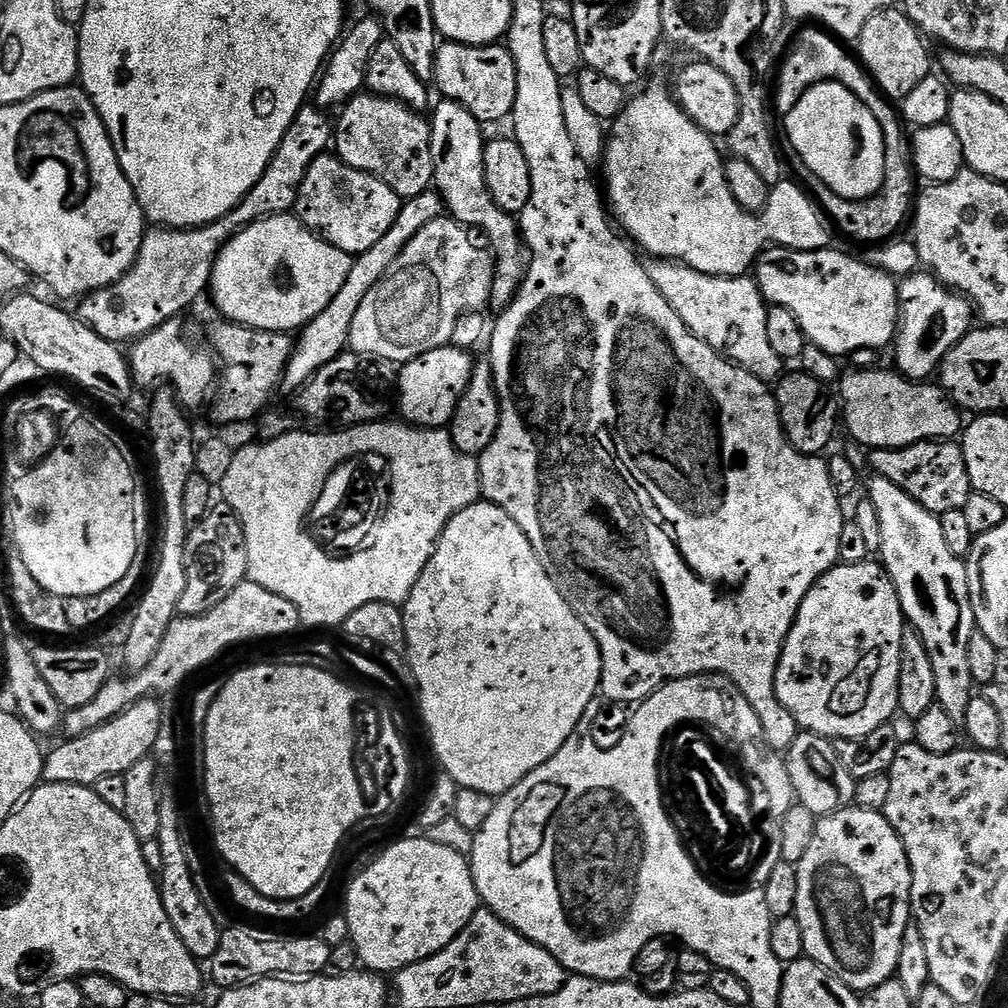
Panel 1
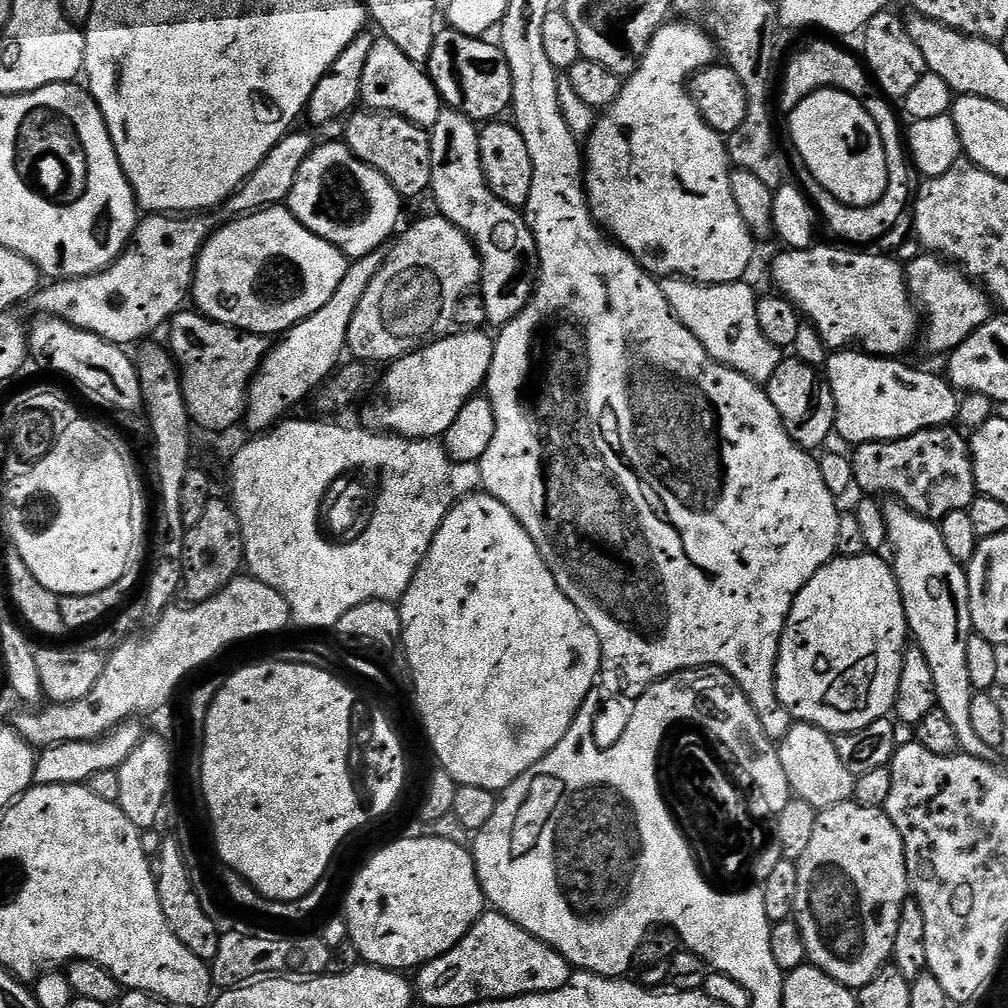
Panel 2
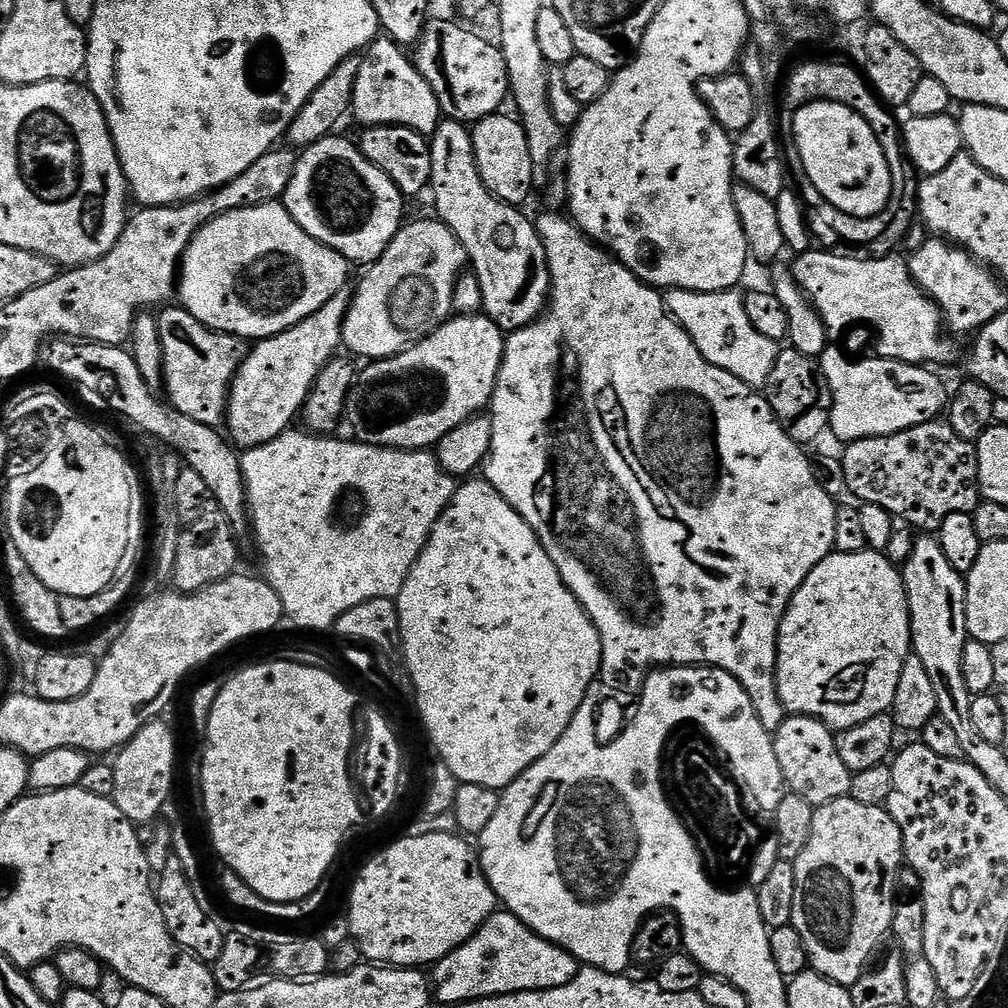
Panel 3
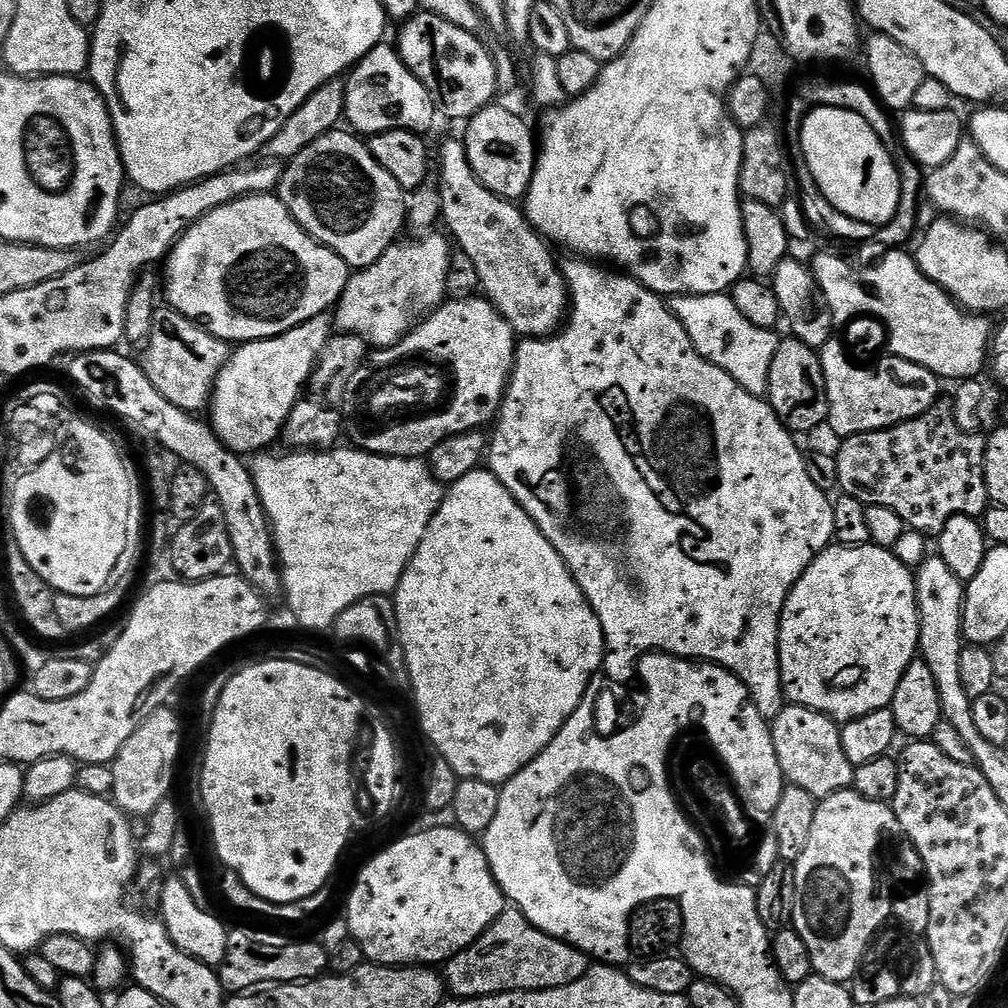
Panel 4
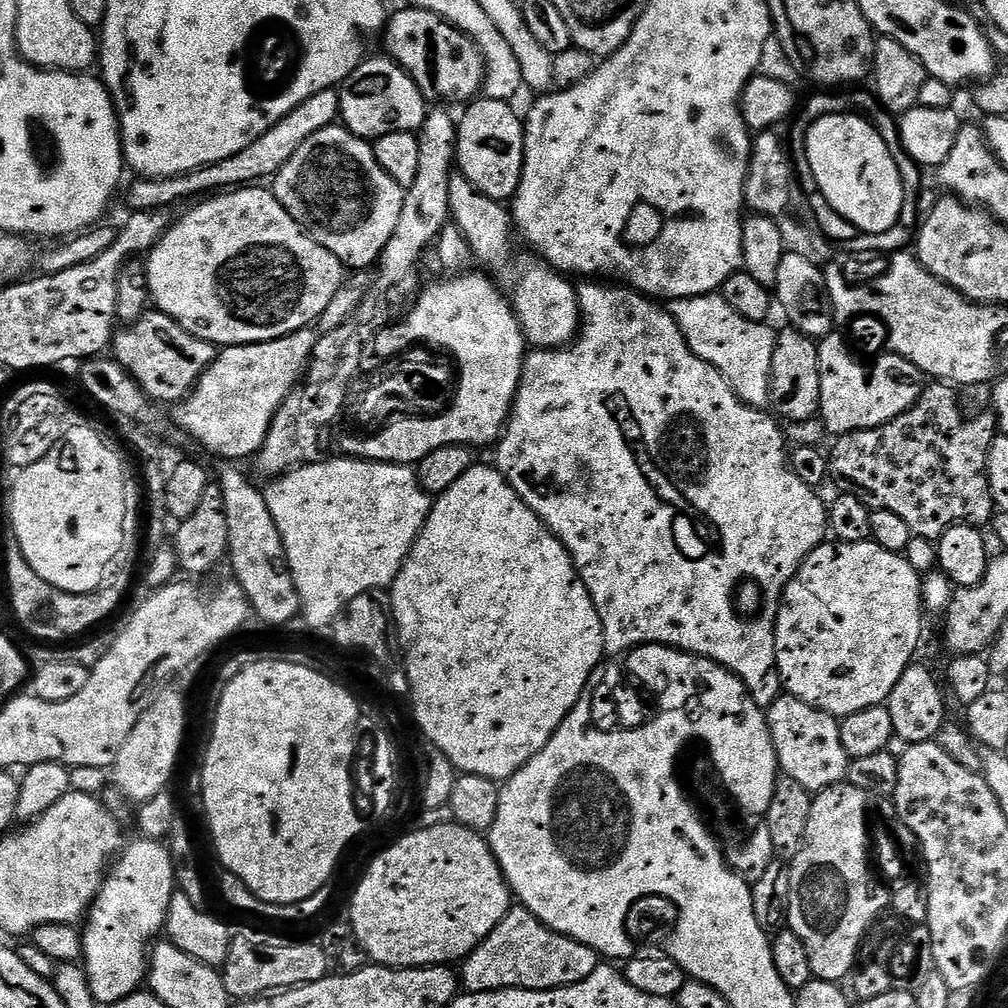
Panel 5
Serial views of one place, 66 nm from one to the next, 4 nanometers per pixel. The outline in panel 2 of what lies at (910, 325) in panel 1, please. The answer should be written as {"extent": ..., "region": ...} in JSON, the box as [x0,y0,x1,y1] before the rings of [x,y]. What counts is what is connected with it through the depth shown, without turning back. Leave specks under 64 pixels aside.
{"extent":[904,254,994,356],"region":[[[921,254],[907,261],[904,279],[908,282],[909,296],[923,313],[922,340],[924,336],[924,348],[932,356],[951,354],[994,315],[993,301],[983,287],[955,263],[935,254]]]}

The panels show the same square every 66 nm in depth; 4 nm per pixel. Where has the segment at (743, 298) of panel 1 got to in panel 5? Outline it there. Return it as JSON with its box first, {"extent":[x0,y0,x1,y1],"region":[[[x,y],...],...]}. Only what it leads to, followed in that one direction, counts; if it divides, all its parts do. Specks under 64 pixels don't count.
{"extent":[670,294,776,410],"region":[[[719,294],[671,301],[670,311],[678,330],[682,330],[686,338],[688,349],[702,358],[702,362],[710,362],[743,404],[761,410],[769,407],[770,358],[774,358],[776,332],[768,329],[767,323],[750,322],[742,318],[742,314],[734,314]]]}

